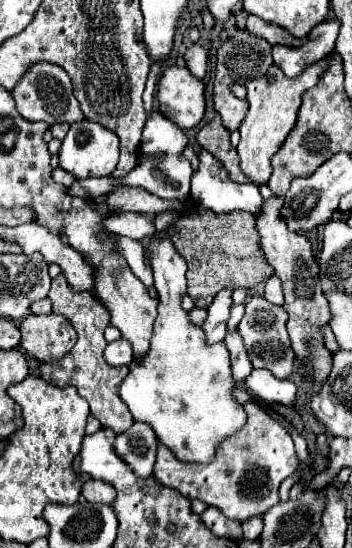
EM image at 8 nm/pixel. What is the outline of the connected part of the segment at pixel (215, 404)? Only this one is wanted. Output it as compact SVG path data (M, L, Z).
M157 235L151 237L149 245L149 265L153 269L155 277L155 289L159 295L159 315L155 319L155 331L151 337L149 351L141 357L141 361L133 361L127 369L129 373L119 383L119 399L129 407L135 421L149 423L157 435L157 439L167 445L167 449L185 463L209 463L215 455L215 445L219 441L239 433L243 425L247 423L247 413L243 409L243 403L235 399L235 379L231 377L231 355L227 345L221 341L221 345L207 345L205 333L201 327L193 325L189 319L189 311L181 307L181 297L187 289L185 271L187 265L183 257L175 251L173 243L163 237L157 239Z

